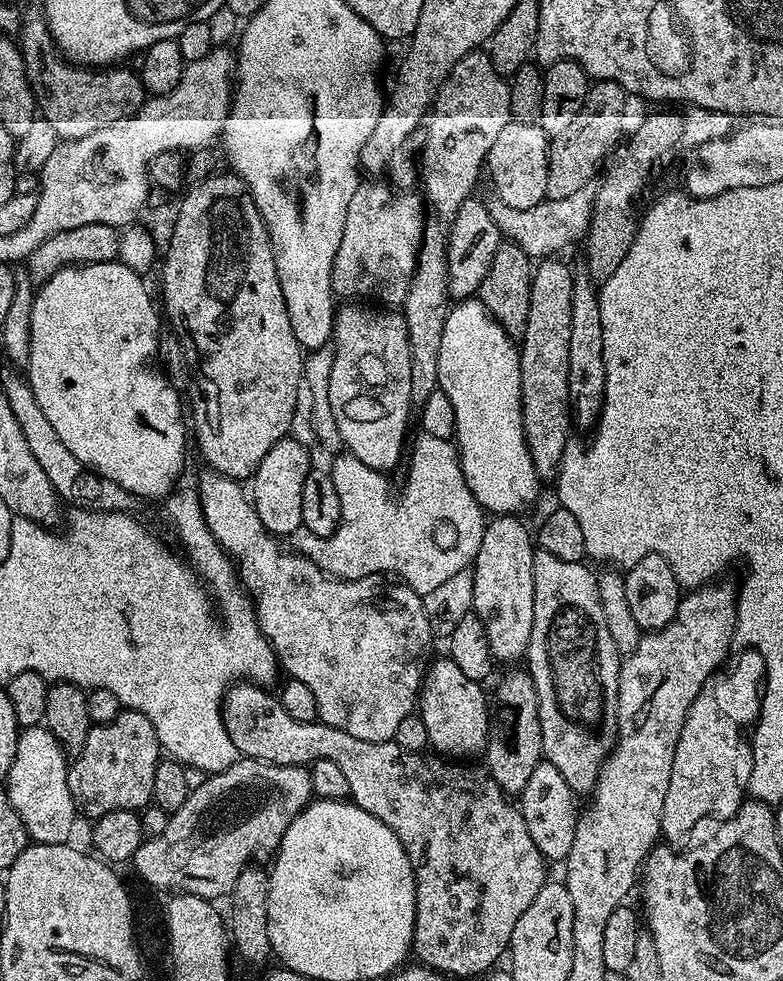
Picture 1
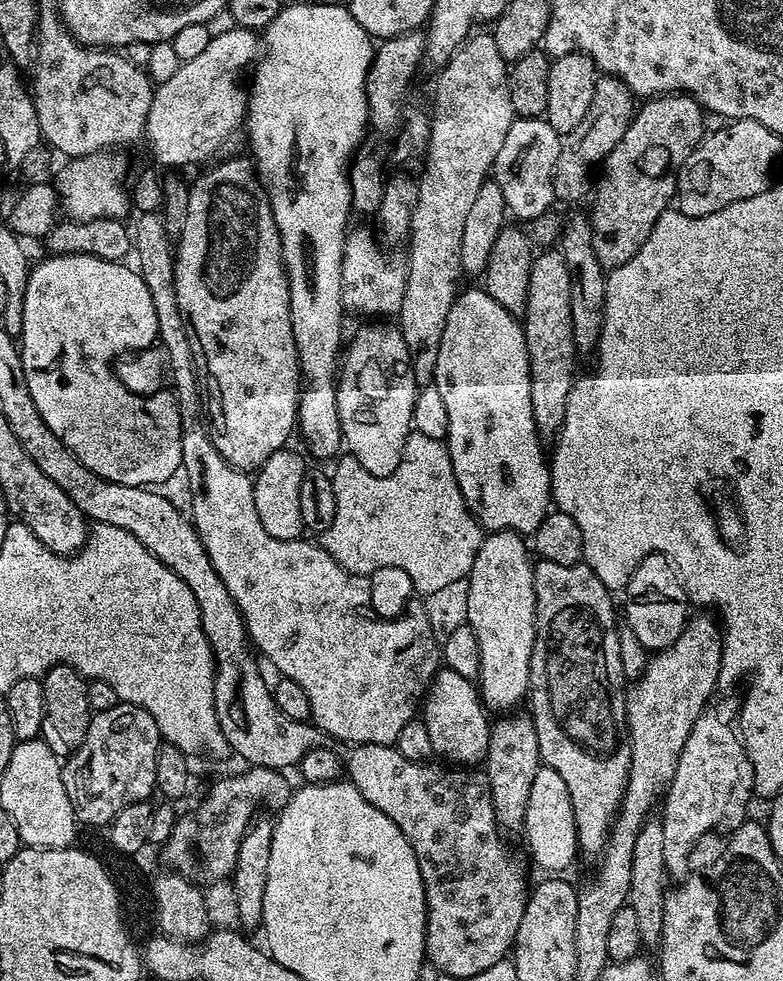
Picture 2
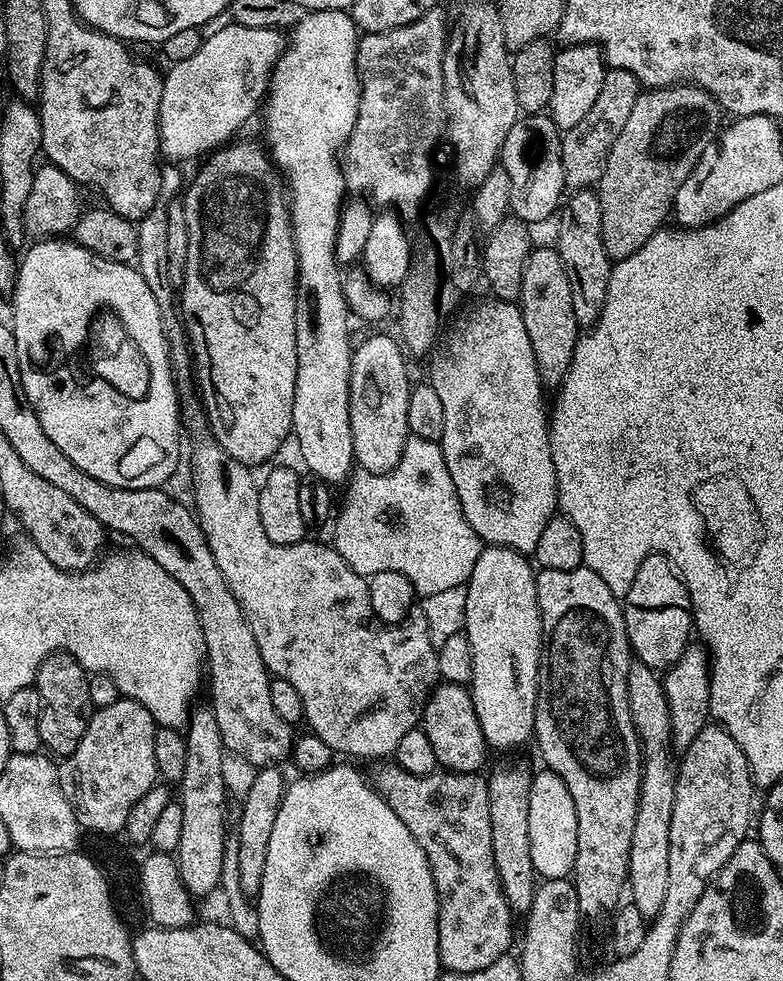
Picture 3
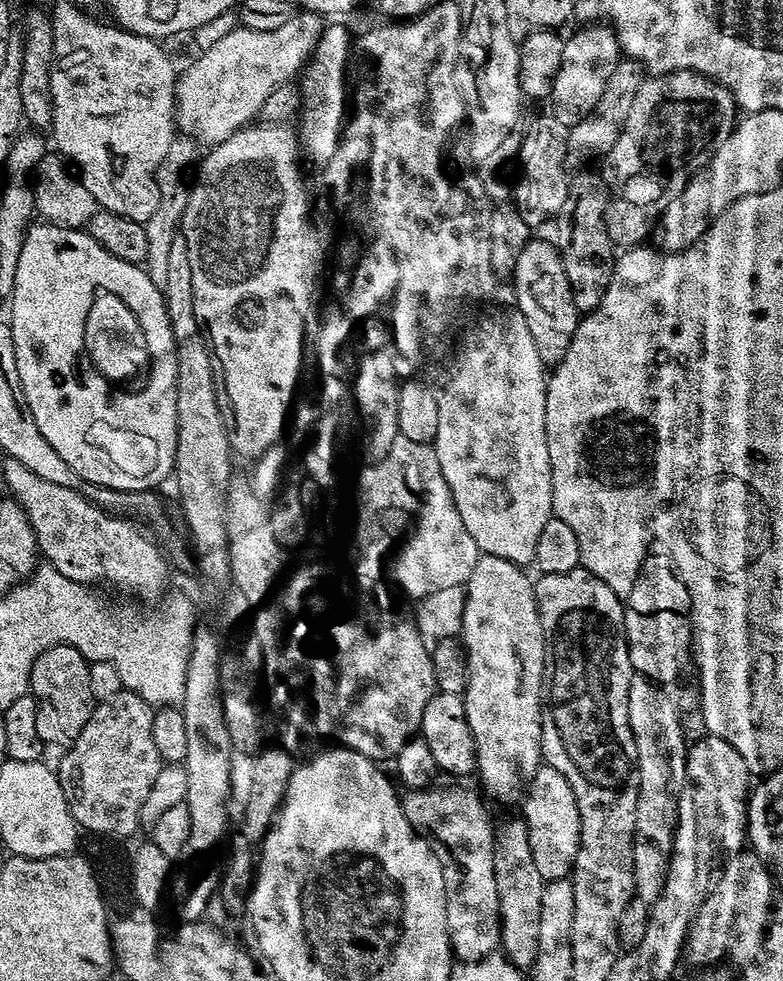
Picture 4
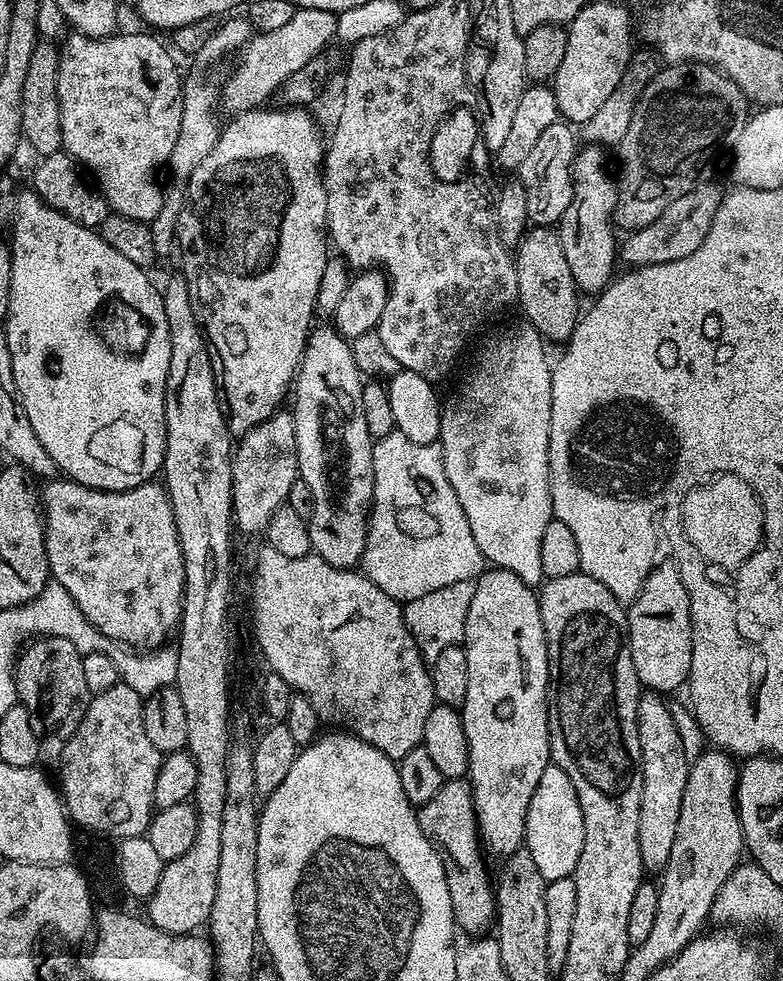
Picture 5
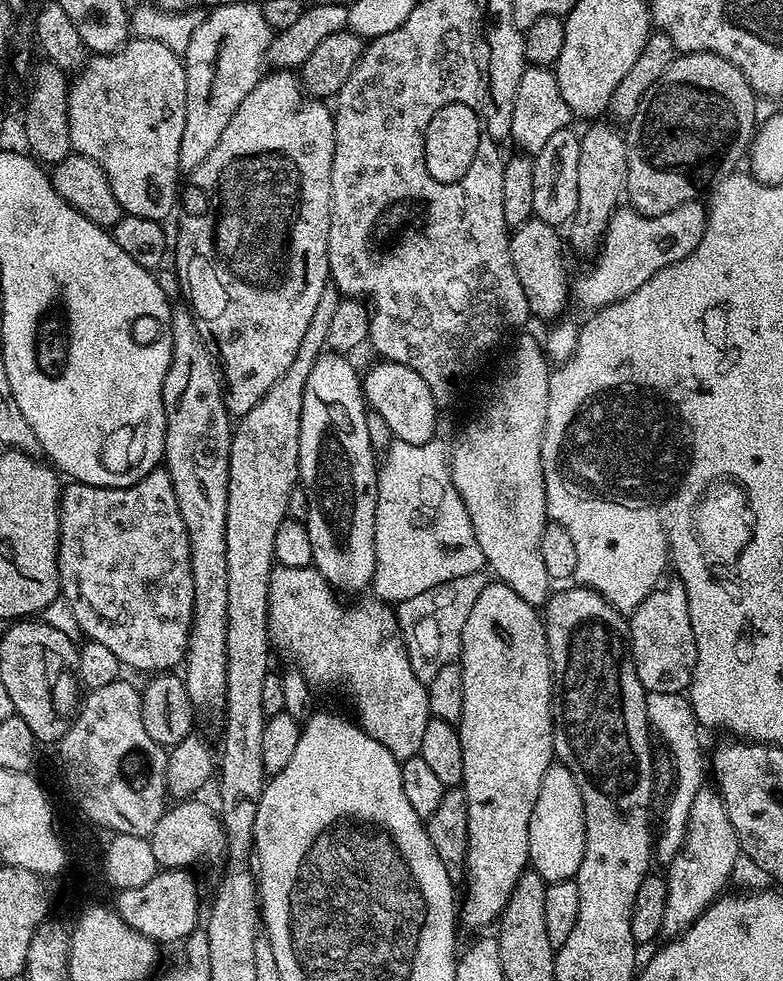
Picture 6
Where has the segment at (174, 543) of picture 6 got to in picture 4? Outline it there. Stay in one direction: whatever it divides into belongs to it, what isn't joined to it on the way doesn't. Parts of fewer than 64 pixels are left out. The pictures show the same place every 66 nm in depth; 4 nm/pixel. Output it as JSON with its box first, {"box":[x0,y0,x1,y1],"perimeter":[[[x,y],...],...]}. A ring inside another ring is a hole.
{"box":[3,459,170,602],"perimeter":[[[5,459],[3,463],[4,484],[8,487],[7,495],[22,506],[36,535],[39,555],[51,568],[58,570],[62,578],[70,578],[70,582],[89,586],[113,584],[118,591],[128,595],[125,597],[139,598],[144,602],[155,602],[161,599],[162,593],[169,587],[167,584],[170,564],[160,545],[135,519],[105,512],[97,504],[86,499],[82,493],[70,490],[66,486],[58,486],[55,482],[45,482],[44,479],[38,478],[38,474],[30,474],[30,470],[22,466],[22,462]]]}

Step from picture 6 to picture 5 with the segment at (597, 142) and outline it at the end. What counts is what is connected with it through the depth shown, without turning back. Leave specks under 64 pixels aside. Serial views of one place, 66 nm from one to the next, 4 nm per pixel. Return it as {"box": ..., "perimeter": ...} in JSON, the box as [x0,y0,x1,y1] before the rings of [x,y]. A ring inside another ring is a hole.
{"box":[558,144,618,293],"perimeter":[[[588,144],[577,151],[572,163],[570,206],[566,206],[566,214],[558,225],[566,266],[570,266],[570,274],[581,293],[603,292],[612,283],[612,270],[618,265],[618,239],[614,231],[616,180],[613,169],[608,169],[608,152],[607,147],[598,144]]]}

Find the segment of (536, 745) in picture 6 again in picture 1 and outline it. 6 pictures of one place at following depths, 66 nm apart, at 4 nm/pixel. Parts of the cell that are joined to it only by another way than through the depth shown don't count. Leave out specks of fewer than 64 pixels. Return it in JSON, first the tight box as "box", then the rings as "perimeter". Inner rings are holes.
{"box":[470,516,534,661],"perimeter":[[[498,516],[484,525],[482,546],[470,571],[474,578],[472,612],[482,622],[493,661],[525,655],[534,622],[534,536],[520,516]]]}

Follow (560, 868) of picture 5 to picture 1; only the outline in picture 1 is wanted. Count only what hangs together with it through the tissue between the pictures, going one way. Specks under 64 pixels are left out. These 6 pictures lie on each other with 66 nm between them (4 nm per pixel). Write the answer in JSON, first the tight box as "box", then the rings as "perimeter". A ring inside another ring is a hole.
{"box":[518,762,577,861],"perimeter":[[[541,762],[534,774],[530,774],[530,782],[526,782],[524,791],[518,797],[518,807],[524,816],[526,830],[530,830],[530,838],[534,838],[534,846],[538,846],[545,861],[567,861],[570,854],[570,846],[574,846],[574,834],[576,833],[576,808],[577,797],[570,790],[566,778],[558,774],[553,764]]]}

